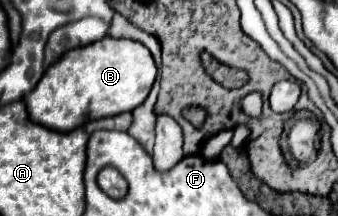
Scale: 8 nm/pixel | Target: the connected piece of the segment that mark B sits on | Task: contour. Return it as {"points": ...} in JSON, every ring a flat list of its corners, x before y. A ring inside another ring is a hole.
{"points":[[103,38,101,42,93,42,93,46,85,46,85,50,73,50,73,54,65,54,53,70,47,70,45,76,39,80,39,86,25,96,25,104,33,122,43,124,57,132,69,132,79,126,85,126,91,120,115,116,121,112,131,112,141,106,151,92,157,78,157,66,151,52,133,40,117,40,117,38]]}

